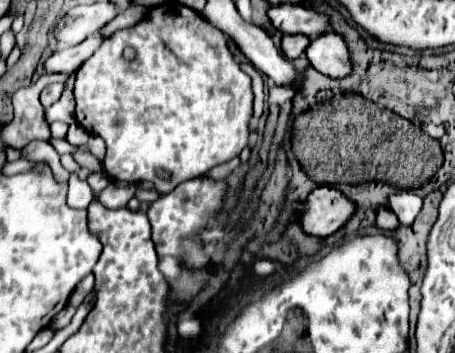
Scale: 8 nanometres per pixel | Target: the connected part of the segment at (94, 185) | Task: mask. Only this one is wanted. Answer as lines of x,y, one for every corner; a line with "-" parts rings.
98,171
91,173
88,176
87,182
93,191
93,199
98,200
97,195
99,194
99,192
101,192
104,188
106,188
109,185
111,179
106,172

